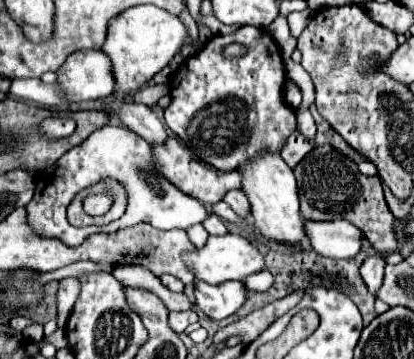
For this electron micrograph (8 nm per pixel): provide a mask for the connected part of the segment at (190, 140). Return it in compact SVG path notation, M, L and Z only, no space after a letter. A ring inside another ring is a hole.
M243 26L233 34L213 36L195 56L183 62L177 74L171 76L171 104L165 110L165 122L201 162L213 166L219 172L237 170L239 166L253 162L263 152L281 152L287 138L295 132L295 110L291 110L283 98L283 68L279 46L267 30ZM233 42L243 44L247 52L239 58L227 58L223 48Z

